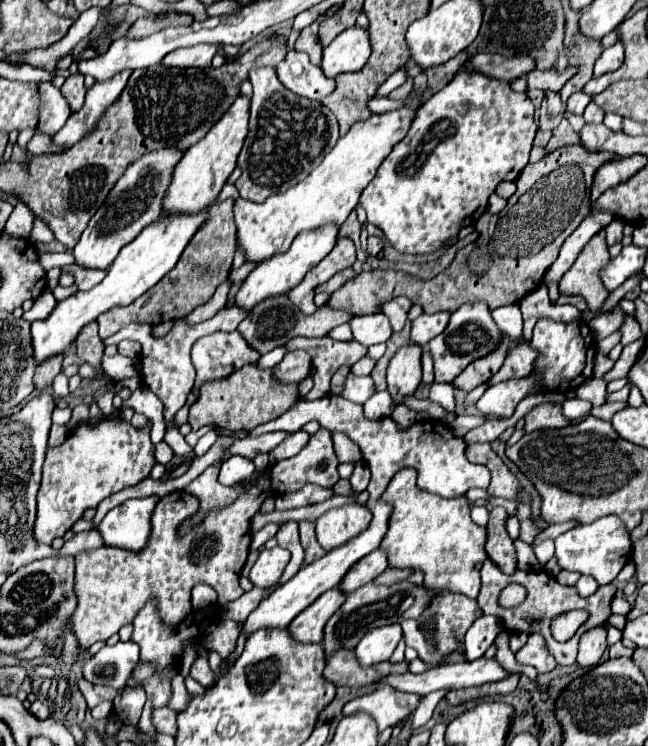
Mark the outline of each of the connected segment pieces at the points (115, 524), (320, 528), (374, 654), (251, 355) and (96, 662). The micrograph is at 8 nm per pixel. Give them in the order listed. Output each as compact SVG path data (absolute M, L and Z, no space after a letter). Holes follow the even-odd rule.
M159 498L129 500L113 508L97 526L103 544L141 552L151 536L151 514Z
M345 504L345 506L339 506L339 508L331 508L323 516L317 518L317 540L325 550L339 548L345 542L349 542L351 538L355 538L357 534L361 534L361 528L367 528L369 522L371 522L371 512L369 512L367 506Z
M389 624L381 628L373 628L369 634L361 638L361 642L355 648L355 654L361 664L373 666L379 662L385 662L395 652L399 640L403 638L399 624Z
M215 332L211 336L201 338L193 346L193 366L197 368L195 388L203 386L209 380L225 378L235 368L259 360L255 350L249 350L249 344L235 332Z
M117 642L115 646L101 648L83 666L83 678L91 684L105 684L115 690L125 688L127 676L139 662L139 646L135 642ZM97 666L105 666L103 676L95 674Z

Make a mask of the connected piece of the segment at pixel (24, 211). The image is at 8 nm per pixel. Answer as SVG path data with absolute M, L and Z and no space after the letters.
M17 202L17 206L13 208L11 218L9 218L7 224L5 224L5 230L9 230L9 234L17 234L17 238L19 238L19 236L29 238L29 236L31 236L33 220L35 220L35 218L33 218L33 212L31 212L25 204Z

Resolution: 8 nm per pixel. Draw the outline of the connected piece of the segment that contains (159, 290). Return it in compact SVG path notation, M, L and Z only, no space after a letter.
M229 198L225 202L215 202L213 206L209 206L209 220L193 236L193 242L185 248L181 262L177 262L177 266L157 286L153 286L153 290L149 290L149 294L143 294L129 306L107 310L105 314L101 314L97 318L99 336L107 338L131 322L161 324L167 320L187 316L197 306L211 300L217 286L229 276L235 252L237 252L237 228L233 222L233 200Z

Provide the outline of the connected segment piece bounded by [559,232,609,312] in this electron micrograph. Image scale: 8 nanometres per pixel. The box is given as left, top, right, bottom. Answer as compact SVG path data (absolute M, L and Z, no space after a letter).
M599 232L585 244L575 264L565 272L559 284L559 292L565 296L583 296L589 304L589 310L597 312L609 296L599 280L599 270L605 262L609 262L609 252L605 236Z

